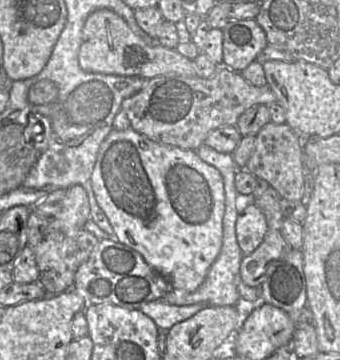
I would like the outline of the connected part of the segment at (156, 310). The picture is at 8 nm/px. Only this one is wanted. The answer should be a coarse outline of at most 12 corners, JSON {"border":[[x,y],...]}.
{"border":[[163,301],[144,304],[140,311],[159,329],[168,331],[208,305],[177,306]]}

